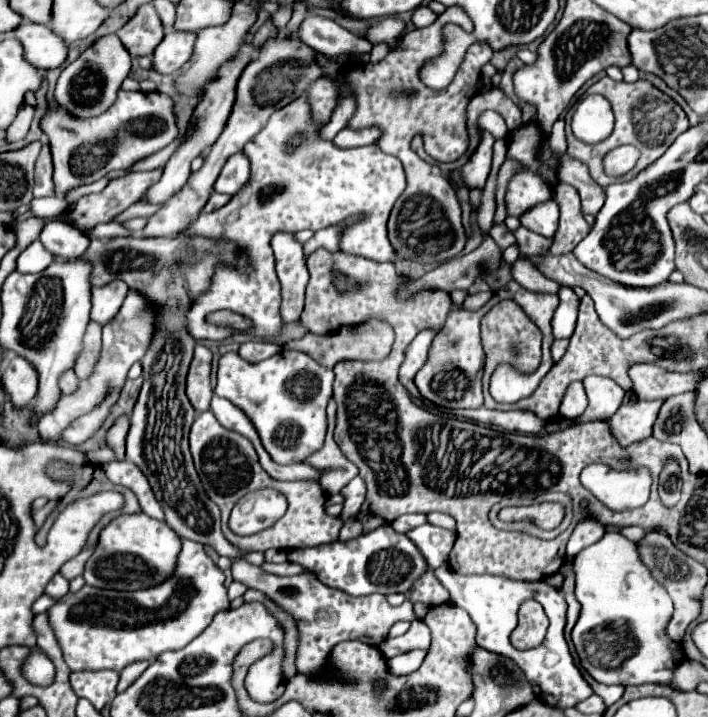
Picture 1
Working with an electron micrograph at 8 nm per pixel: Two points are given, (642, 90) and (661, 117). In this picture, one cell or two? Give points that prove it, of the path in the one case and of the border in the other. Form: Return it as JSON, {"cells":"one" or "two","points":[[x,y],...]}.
{"cells":"one","points":[[660,111]]}

